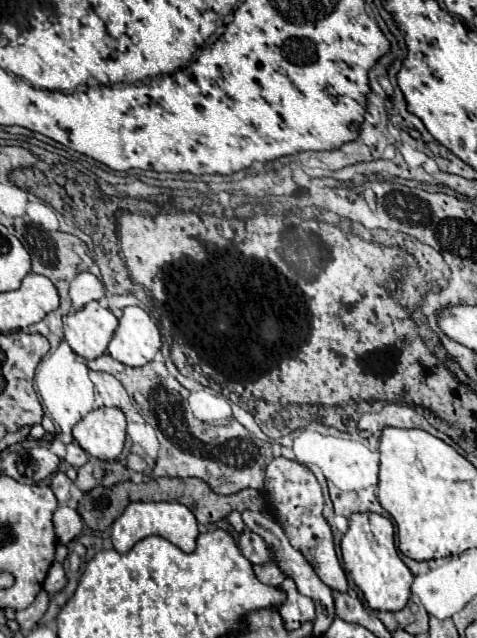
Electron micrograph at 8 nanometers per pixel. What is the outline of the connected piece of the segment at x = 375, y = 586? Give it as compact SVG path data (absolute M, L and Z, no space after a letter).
M352 513L348 531L340 543L346 571L352 575L358 589L364 593L368 605L376 611L398 611L410 599L412 573L398 557L394 545L394 525L388 517L378 513Z

